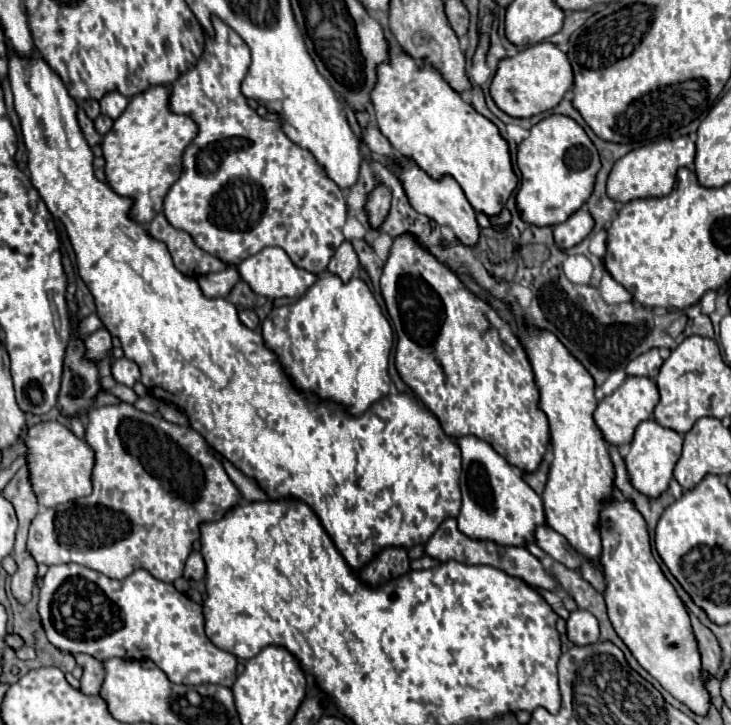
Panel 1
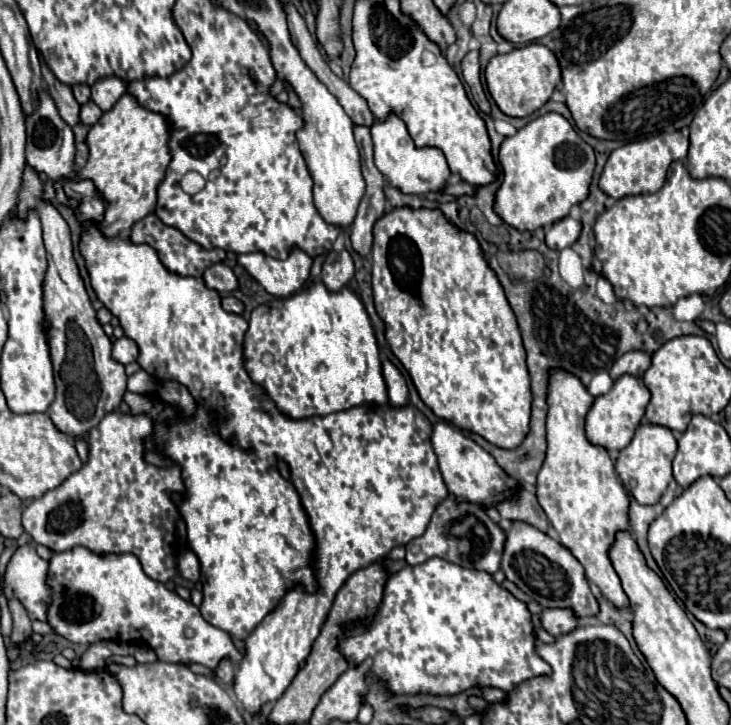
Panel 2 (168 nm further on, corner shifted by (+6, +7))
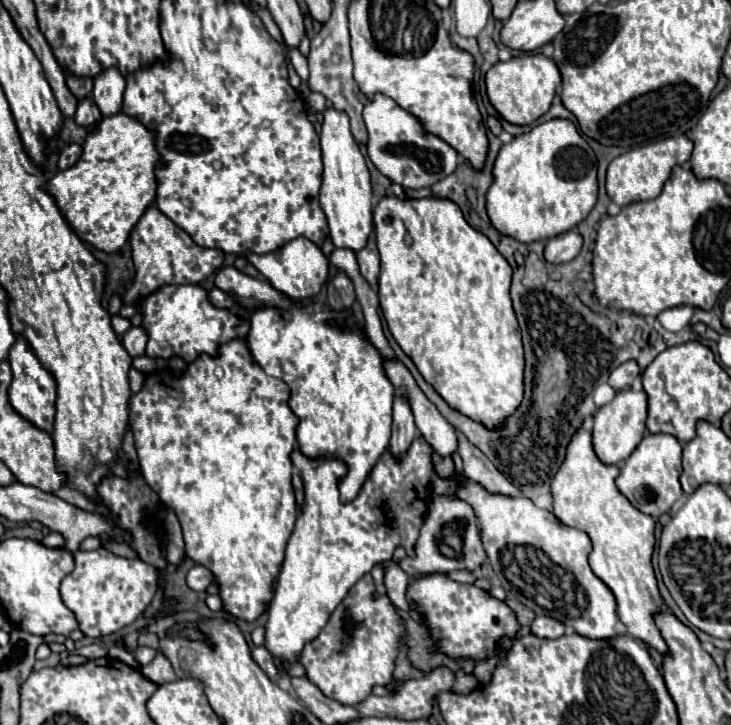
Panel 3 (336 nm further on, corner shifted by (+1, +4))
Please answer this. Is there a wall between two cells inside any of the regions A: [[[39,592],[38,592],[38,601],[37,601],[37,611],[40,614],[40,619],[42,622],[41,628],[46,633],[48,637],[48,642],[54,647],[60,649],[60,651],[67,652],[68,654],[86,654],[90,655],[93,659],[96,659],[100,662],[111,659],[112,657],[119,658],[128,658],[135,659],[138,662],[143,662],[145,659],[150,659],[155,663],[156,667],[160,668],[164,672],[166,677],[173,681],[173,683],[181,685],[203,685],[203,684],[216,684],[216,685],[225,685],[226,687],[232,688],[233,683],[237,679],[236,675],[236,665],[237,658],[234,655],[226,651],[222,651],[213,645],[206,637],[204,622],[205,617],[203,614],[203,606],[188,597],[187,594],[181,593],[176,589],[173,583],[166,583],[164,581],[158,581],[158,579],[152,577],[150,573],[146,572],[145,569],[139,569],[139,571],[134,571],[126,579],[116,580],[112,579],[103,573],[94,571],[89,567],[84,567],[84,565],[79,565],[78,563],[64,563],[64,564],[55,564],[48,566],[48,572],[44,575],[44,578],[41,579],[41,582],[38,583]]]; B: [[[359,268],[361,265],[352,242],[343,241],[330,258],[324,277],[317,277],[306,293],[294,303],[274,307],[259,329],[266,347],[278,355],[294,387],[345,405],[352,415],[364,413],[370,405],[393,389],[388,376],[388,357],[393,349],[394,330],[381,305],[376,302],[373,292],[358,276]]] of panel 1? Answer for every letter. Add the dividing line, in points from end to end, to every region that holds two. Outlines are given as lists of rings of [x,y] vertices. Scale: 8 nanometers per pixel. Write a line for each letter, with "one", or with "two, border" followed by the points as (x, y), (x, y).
A: one
B: two, border (327, 270), (336, 274), (344, 282), (357, 275)

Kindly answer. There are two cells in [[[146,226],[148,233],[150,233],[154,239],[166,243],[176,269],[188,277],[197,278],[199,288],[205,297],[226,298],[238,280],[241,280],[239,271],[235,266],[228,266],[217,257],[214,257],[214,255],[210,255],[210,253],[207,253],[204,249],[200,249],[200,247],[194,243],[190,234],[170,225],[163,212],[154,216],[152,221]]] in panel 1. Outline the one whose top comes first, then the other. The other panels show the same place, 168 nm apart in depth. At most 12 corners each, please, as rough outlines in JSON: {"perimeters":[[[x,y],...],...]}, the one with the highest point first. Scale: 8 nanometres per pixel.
{"perimeters":[[[163,212],[146,226],[174,266],[198,278],[229,267],[200,249]],[[235,266],[197,278],[205,297],[226,298],[241,280]]]}

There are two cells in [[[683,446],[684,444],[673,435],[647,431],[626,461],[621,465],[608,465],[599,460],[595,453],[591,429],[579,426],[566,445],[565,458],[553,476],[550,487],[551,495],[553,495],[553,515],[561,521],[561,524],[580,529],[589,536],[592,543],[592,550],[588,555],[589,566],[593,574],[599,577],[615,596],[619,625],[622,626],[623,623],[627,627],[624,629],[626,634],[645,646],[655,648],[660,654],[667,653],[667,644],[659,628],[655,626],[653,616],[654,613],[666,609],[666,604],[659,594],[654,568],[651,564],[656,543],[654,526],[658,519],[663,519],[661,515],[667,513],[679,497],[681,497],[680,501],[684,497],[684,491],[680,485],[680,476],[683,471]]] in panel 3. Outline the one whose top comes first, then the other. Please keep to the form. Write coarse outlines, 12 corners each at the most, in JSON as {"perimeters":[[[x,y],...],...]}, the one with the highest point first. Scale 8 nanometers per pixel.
{"perimeters":[[[577,427],[551,481],[553,515],[592,543],[619,625],[660,654],[657,519],[615,484]],[[649,433],[620,465],[615,484],[654,519],[671,509],[684,444]]]}

